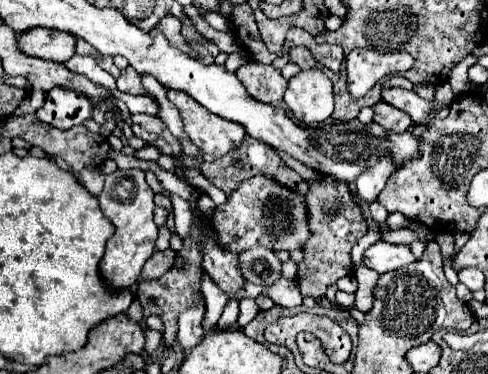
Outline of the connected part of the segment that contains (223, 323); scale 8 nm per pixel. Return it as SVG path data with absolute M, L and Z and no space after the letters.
M232 298L232 300L228 300L228 304L226 304L226 308L224 308L224 312L222 312L222 316L220 316L216 328L226 330L228 326L236 324L236 318L238 318L238 300Z

